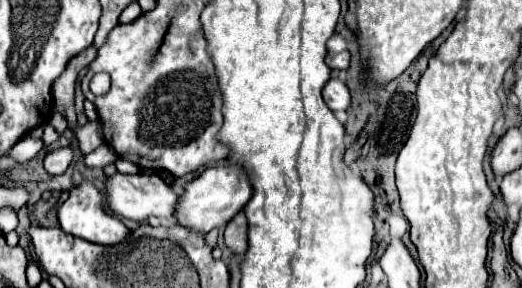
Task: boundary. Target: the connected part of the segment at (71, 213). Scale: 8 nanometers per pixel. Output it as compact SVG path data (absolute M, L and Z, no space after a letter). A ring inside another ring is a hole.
M84 181L82 185L78 187L72 187L68 199L60 205L60 211L58 211L58 221L60 221L60 227L62 231L66 231L68 235L74 235L74 237L80 237L80 239L86 239L90 243L96 243L96 245L118 245L122 243L126 237L128 237L128 229L126 225L114 217L112 213L108 213L104 209L104 195L96 189L94 183L90 181Z

